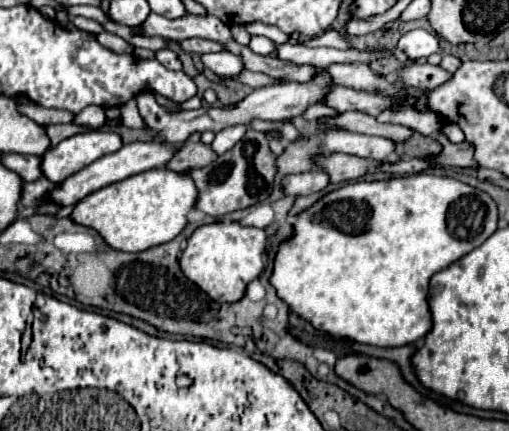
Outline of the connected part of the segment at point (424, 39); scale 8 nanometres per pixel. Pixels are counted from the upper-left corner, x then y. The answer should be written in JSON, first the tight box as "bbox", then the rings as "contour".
{"bbox":[397,29,441,59],"contour":[[[413,29],[413,31],[405,33],[399,39],[397,49],[403,51],[409,59],[429,57],[431,53],[441,53],[439,51],[439,37],[435,33],[427,33],[425,29]]]}

